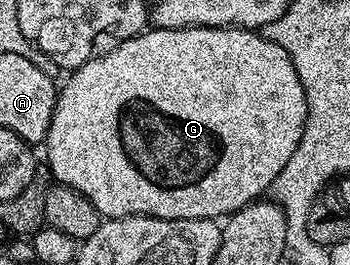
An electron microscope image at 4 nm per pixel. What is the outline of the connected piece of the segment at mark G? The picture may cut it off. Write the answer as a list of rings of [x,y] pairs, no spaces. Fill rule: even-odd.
[[[191,27],[190,29],[150,28],[137,37],[119,43],[119,47],[105,51],[102,57],[101,54],[95,55],[87,63],[80,65],[78,69],[72,70],[66,77],[69,78],[66,79],[65,86],[63,84],[60,86],[57,102],[55,103],[55,115],[51,115],[51,127],[47,131],[43,142],[46,157],[44,157],[44,160],[48,164],[52,180],[56,184],[71,187],[75,191],[79,191],[79,195],[87,195],[87,199],[91,199],[91,203],[95,203],[95,207],[101,213],[102,218],[105,219],[115,217],[158,217],[168,221],[174,221],[175,219],[224,219],[230,213],[238,213],[245,205],[258,200],[264,194],[261,192],[264,189],[266,192],[272,186],[275,175],[279,175],[279,171],[283,171],[283,167],[287,167],[287,159],[291,159],[295,147],[299,147],[299,139],[303,139],[303,127],[307,123],[307,99],[303,91],[303,83],[295,71],[295,63],[291,63],[287,51],[283,51],[283,47],[271,43],[271,39],[261,36],[260,32],[252,29],[212,29],[211,27]]]

